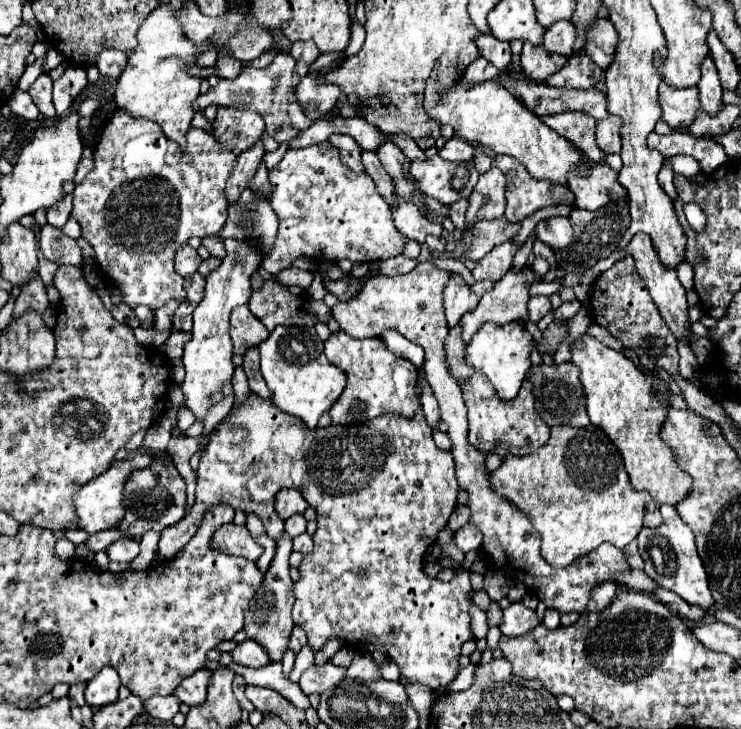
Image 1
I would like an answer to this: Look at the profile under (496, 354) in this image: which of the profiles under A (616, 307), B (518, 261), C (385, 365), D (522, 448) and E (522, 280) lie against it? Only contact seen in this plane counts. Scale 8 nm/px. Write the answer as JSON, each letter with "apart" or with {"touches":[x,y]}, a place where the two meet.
{"A":"apart","B":"apart","C":"apart","D":{"touches":[495,388]},"E":{"touches":[491,323]}}

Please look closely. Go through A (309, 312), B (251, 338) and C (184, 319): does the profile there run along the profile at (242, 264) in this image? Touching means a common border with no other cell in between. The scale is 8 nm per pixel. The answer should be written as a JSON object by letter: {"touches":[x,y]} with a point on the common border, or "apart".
{"A":{"touches":[249,298]},"B":{"touches":[229,326]},"C":{"touches":[191,317]}}

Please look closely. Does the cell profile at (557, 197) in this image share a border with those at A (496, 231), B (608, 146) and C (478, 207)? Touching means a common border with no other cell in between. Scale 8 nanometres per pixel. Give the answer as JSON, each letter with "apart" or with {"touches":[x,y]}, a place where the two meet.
{"A":{"touches":[510,221]},"B":"apart","C":{"touches":[505,185]}}

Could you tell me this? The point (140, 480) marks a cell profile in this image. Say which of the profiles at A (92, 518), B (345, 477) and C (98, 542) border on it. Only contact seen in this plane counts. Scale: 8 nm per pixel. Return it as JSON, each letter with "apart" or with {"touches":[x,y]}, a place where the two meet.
{"A":{"touches":[125,485]},"B":{"touches":[173,525]},"C":{"touches":[122,531]}}

